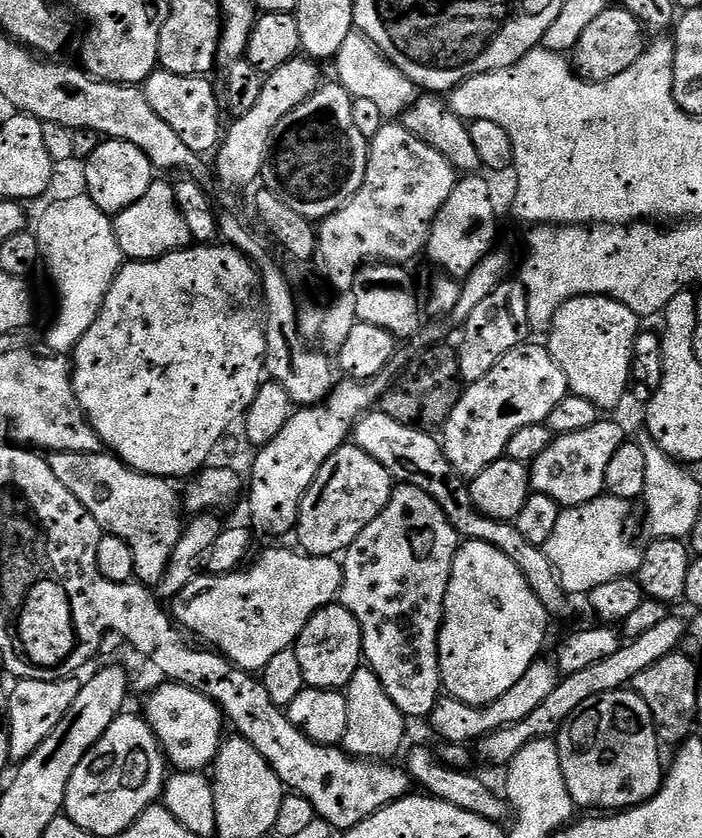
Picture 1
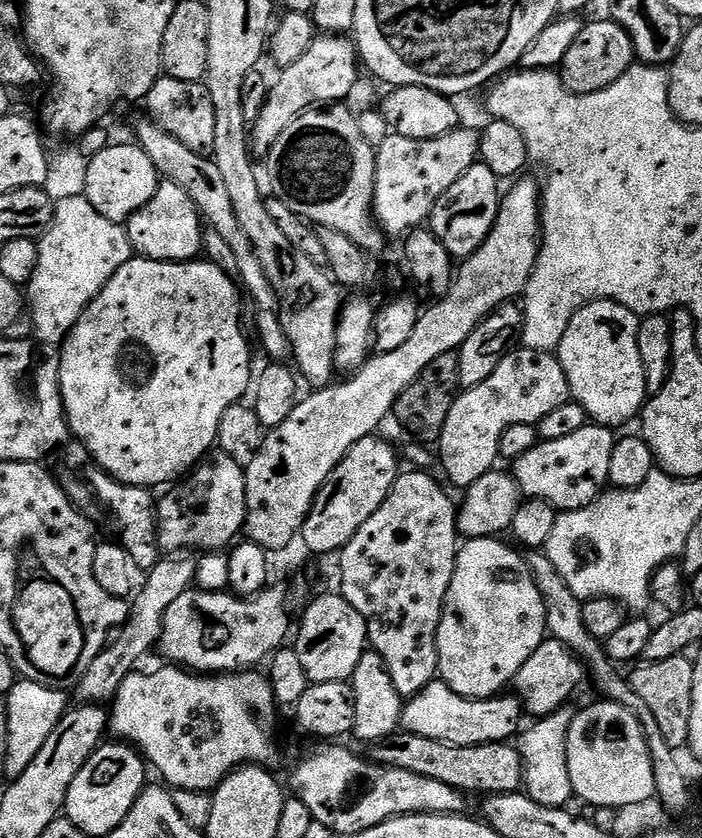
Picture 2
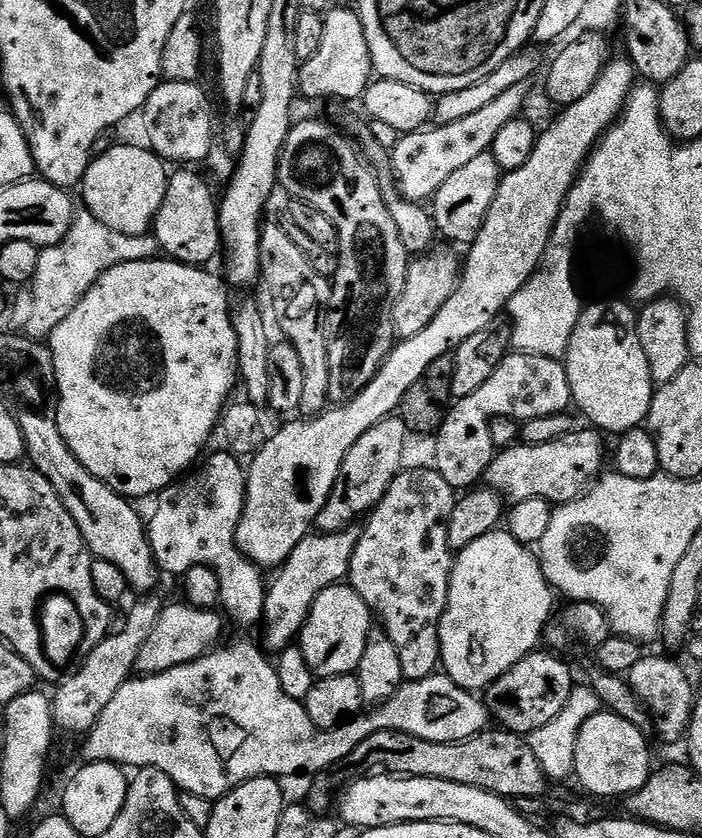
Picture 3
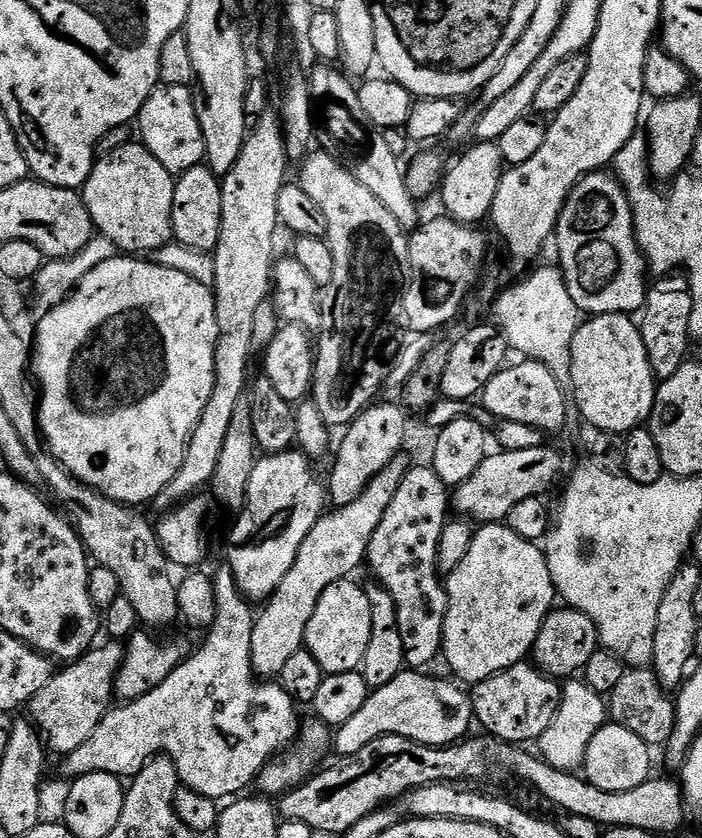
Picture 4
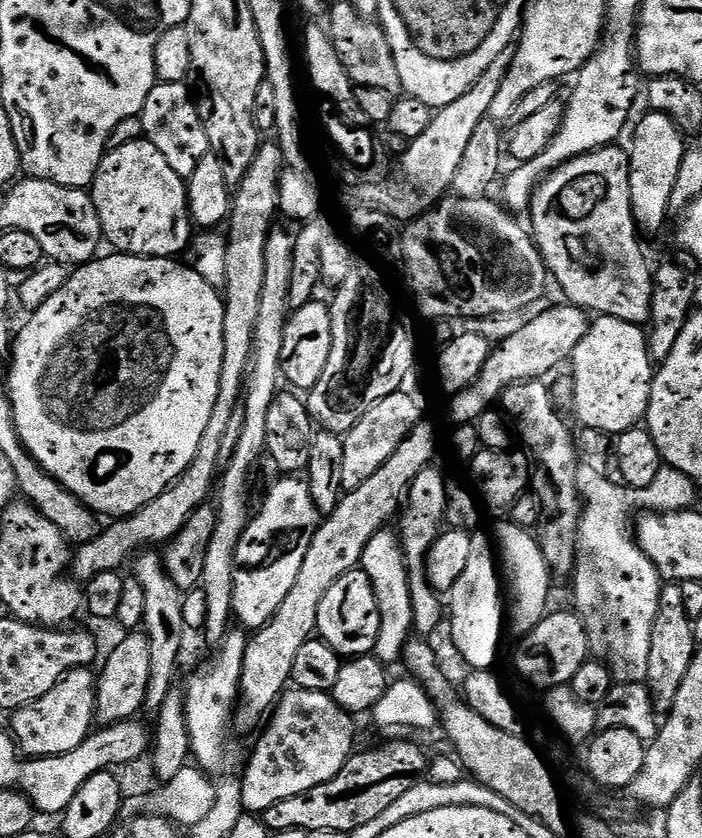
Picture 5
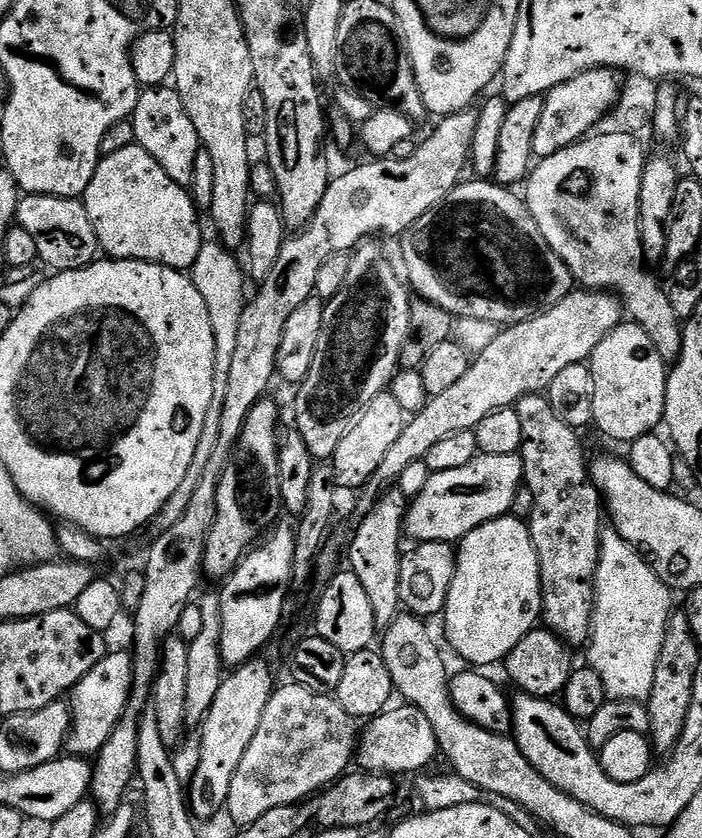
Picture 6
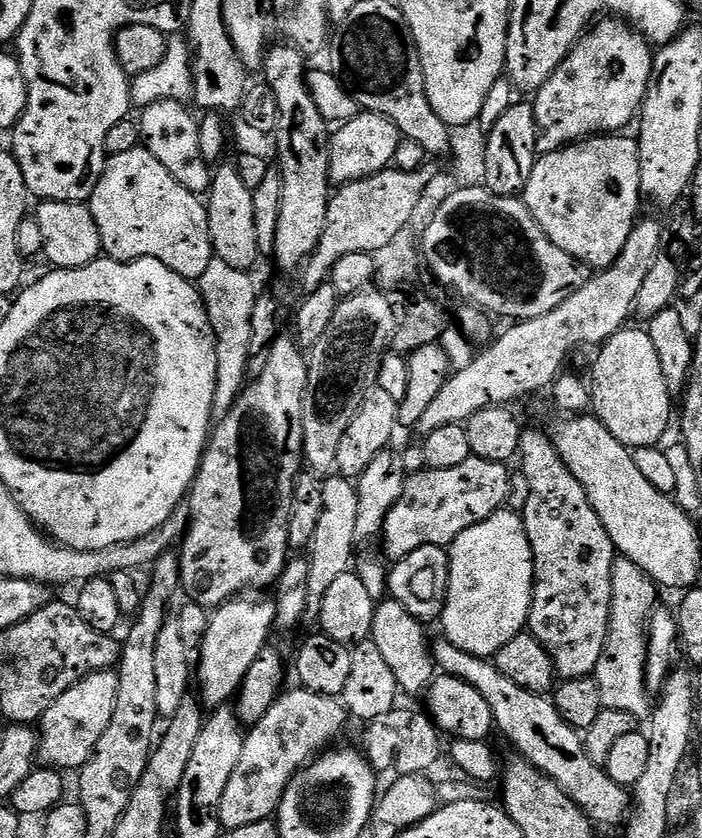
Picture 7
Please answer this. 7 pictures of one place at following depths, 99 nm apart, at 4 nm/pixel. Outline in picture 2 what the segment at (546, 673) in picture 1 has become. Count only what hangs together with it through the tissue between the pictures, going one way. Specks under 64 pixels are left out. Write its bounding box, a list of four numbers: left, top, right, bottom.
[400,678,525,746]

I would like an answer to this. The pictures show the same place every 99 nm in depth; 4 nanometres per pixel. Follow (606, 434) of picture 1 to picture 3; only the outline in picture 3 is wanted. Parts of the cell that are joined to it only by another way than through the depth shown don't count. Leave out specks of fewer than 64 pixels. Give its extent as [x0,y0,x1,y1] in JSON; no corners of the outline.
[486,430,604,506]

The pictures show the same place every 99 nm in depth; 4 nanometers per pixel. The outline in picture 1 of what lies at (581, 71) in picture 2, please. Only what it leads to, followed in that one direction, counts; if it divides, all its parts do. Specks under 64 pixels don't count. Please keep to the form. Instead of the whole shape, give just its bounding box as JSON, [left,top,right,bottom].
[570,6,646,84]

